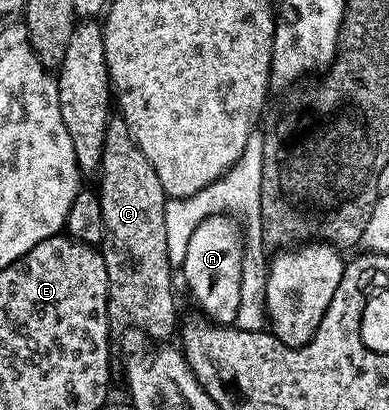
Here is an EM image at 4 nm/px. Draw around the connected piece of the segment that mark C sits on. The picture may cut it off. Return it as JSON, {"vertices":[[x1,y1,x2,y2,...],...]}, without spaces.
{"vertices":[[111,117,106,125,102,153,102,187,96,193,104,212,104,236,100,249,104,268,108,268,110,320,115,327,133,328,147,339,175,337,174,278,168,256,166,208,168,199,156,176,156,168,148,164,148,156,140,152,126,121]]}

